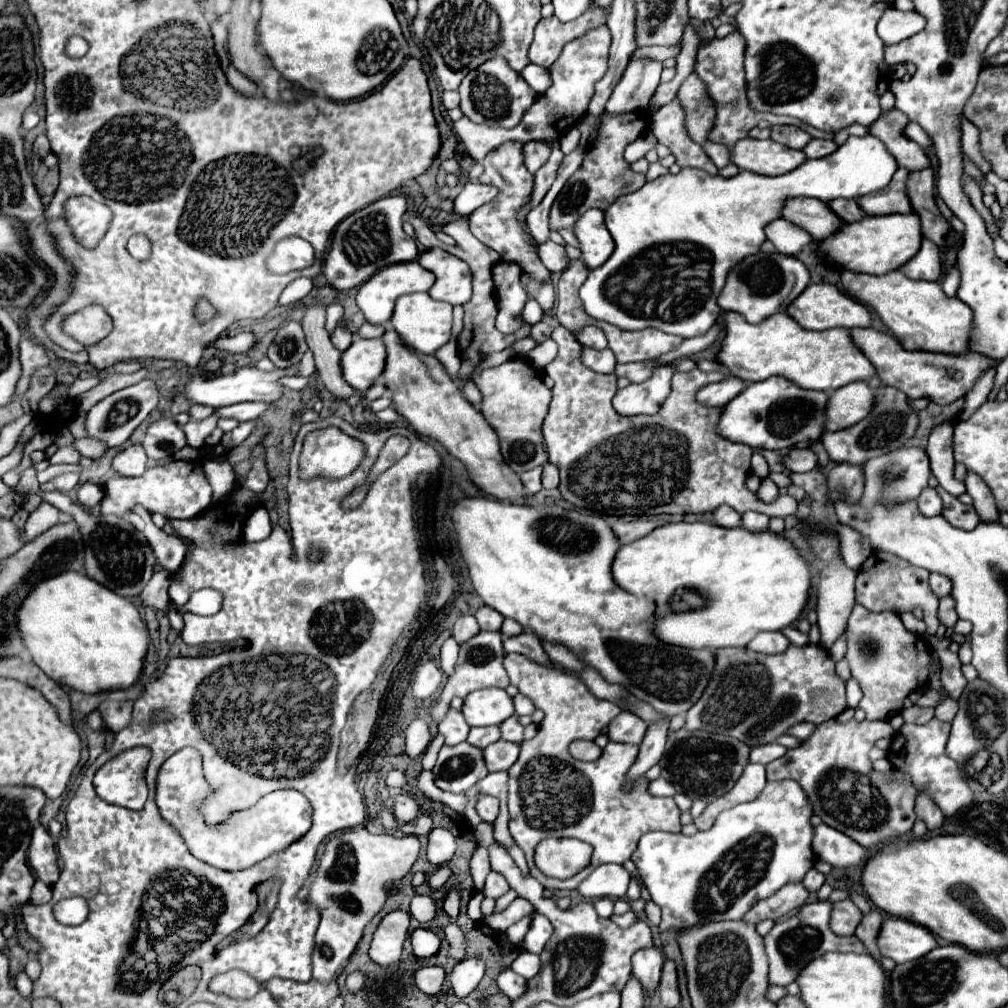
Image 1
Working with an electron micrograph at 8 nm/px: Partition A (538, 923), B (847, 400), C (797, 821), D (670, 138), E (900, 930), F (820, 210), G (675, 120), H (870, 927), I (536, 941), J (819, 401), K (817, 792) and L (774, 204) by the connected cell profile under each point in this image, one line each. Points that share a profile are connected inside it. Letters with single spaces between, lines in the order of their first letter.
A I
B
C
D G
E
F
H
J
K
L

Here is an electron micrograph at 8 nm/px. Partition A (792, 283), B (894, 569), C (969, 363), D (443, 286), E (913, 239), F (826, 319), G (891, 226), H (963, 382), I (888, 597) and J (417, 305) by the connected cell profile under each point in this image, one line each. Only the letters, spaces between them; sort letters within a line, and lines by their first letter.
A
B I
C H
D
E G
F
J

